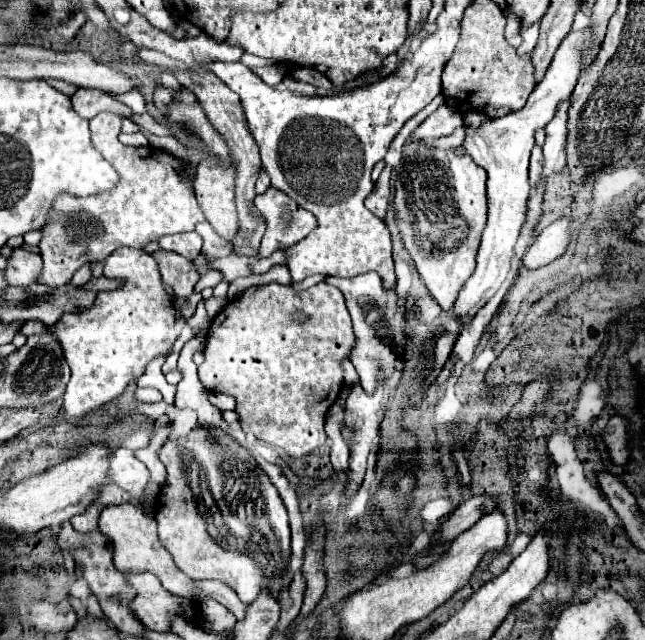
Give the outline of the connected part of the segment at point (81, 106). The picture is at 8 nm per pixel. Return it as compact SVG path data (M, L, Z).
M79 88L71 97L71 103L82 118L94 118L102 110L114 112L118 116L122 116L122 112L126 112L126 116L132 114L130 108L126 108L124 104L116 102L114 98L97 89Z

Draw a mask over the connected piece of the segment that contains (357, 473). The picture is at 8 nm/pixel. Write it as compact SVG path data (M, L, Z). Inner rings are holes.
M378 380L378 388L372 396L364 392L360 384L352 386L352 392L346 400L344 426L354 432L350 438L350 464L348 464L348 480L346 480L346 496L356 494L362 486L366 474L366 458L370 454L372 442L378 438L378 410L382 404L382 380Z

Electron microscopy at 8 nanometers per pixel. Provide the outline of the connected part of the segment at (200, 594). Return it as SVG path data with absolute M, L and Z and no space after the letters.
M126 502L126 504L116 504L116 506L114 504L104 506L102 514L100 514L100 532L106 534L114 544L114 566L118 566L120 572L126 572L126 574L152 572L170 594L188 598L188 600L214 598L220 604L224 604L236 616L236 620L244 618L246 604L240 602L240 598L236 596L234 590L230 590L230 586L216 582L216 580L192 580L182 570L178 570L178 566L174 566L174 560L164 550L164 546L158 542L156 520L144 516L136 504Z

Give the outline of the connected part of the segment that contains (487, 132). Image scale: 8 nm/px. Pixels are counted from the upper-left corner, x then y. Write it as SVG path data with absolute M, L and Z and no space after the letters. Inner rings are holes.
M580 30L580 32L568 34L562 40L562 44L554 56L554 62L552 62L550 70L546 72L544 82L534 88L534 92L530 94L530 98L522 110L516 110L514 114L508 114L502 118L484 120L478 128L466 126L464 148L472 156L472 160L488 172L488 224L482 232L482 242L480 242L478 256L476 256L476 270L468 278L468 282L462 286L462 290L454 302L454 308L452 308L452 312L456 316L456 326L450 332L442 330L442 334L436 338L436 342L432 346L434 360L430 362L430 372L424 376L424 386L414 396L410 396L410 400L408 400L410 406L416 406L422 402L424 388L428 388L436 380L440 370L444 368L444 362L450 358L454 342L460 336L460 332L476 318L476 314L486 306L486 302L498 292L502 282L508 278L508 272L512 268L518 232L520 232L520 228L524 224L524 216L526 216L526 202L530 196L528 158L530 158L530 150L534 146L534 130L544 128L550 122L550 118L554 118L554 110L556 110L558 102L562 98L566 98L566 94L572 94L572 90L578 82L578 54L582 48L586 48L588 38L590 38L590 32Z

